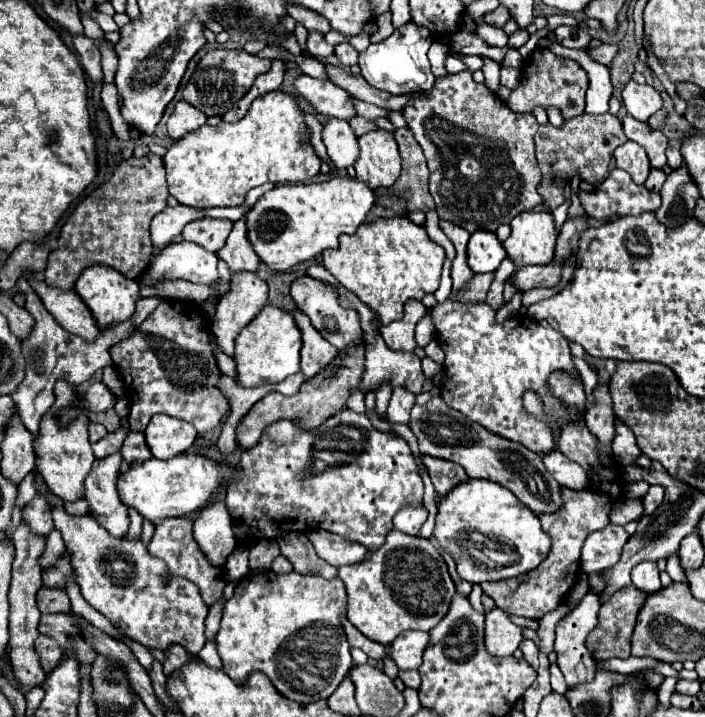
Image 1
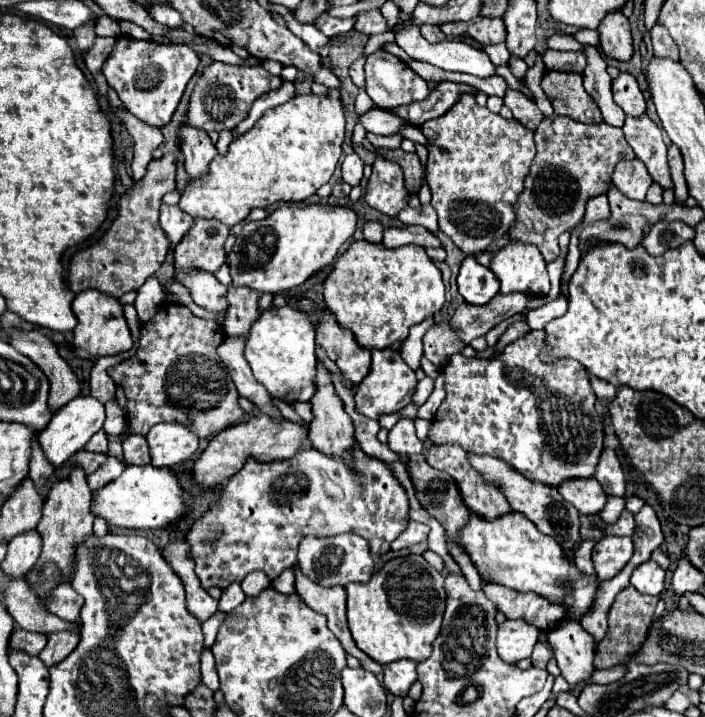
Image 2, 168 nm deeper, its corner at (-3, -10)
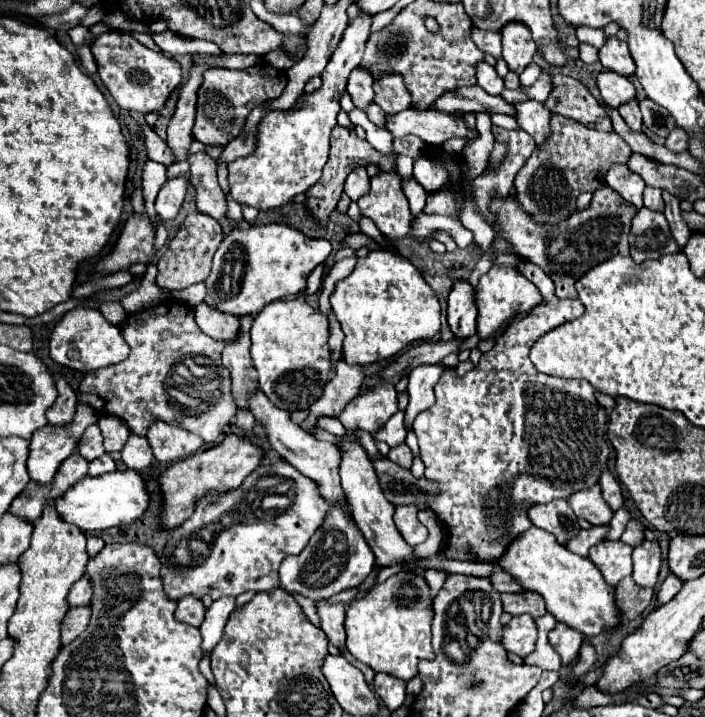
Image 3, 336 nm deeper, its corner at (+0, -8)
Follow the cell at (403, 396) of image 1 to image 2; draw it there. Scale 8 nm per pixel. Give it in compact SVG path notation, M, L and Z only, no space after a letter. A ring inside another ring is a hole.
M399 420L391 432L389 432L389 444L387 444L395 454L403 454L403 456L413 456L413 454L421 454L423 452L423 444L415 434L415 426L413 420Z

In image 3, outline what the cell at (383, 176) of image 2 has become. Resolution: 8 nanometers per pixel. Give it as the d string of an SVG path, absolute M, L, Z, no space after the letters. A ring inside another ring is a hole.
M378 172L370 178L370 192L358 200L360 212L374 220L378 230L388 238L402 238L410 232L410 222L414 216L410 216L408 200L402 192L402 178L396 172Z

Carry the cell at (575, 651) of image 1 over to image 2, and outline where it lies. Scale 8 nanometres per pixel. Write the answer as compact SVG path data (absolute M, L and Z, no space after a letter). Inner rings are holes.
M563 620L547 632L561 676L569 686L577 686L593 674L593 636L587 634L579 622Z

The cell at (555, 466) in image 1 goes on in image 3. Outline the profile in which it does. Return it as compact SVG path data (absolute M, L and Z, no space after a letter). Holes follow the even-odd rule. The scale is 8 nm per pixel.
M594 484L592 488L574 492L574 494L568 498L568 504L570 504L570 508L574 510L574 514L576 514L578 518L584 518L584 520L592 522L594 526L608 524L610 518L612 518L610 506L608 506L606 500L602 498L600 484Z

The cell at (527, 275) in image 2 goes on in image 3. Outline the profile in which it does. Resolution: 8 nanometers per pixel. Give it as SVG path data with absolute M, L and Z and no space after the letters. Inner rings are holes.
M492 266L478 282L476 286L476 300L478 300L478 334L480 338L488 338L492 334L498 334L498 330L502 328L502 324L512 318L514 314L520 312L528 312L530 308L538 306L542 302L542 294L536 288L536 284L532 284L528 278L524 278L524 274L514 268L514 266Z

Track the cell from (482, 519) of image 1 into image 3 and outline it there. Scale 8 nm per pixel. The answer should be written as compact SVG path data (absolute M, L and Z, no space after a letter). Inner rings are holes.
M530 526L510 542L498 564L524 590L538 592L546 602L546 610L558 622L582 632L584 636L596 636L606 626L618 624L614 588L602 580L602 574L588 558L572 554L568 548L558 544L558 540L550 532Z

